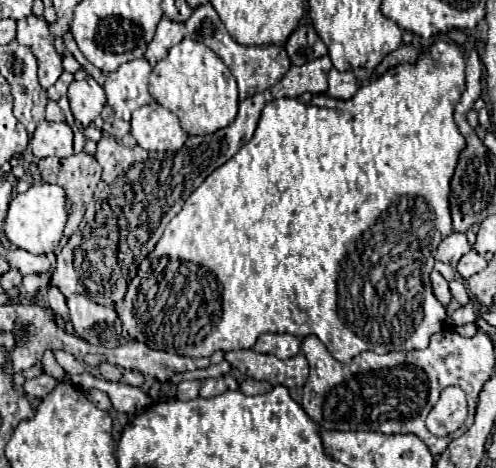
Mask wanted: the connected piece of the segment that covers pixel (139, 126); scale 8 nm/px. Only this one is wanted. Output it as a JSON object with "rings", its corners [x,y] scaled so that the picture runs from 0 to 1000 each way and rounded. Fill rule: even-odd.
{"rings":[[[304,216],[264,250],[264,288],[292,323],[361,323],[377,301],[361,254],[341,233]]]}

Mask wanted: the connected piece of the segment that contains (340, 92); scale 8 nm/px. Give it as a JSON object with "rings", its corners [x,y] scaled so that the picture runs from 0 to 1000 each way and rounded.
{"rings":[[[667,147],[663,160],[659,160],[659,173],[663,173],[663,190],[655,194],[663,207],[675,207],[675,212],[708,212],[720,194],[720,182],[716,182],[716,160],[708,152],[679,152],[679,147]]]}

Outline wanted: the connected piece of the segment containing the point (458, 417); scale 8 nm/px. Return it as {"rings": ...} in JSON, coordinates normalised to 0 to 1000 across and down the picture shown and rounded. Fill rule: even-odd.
{"rings":[[[897,827],[889,835],[885,857],[861,887],[861,917],[881,929],[897,934],[921,921],[942,895],[942,853],[929,827]]]}

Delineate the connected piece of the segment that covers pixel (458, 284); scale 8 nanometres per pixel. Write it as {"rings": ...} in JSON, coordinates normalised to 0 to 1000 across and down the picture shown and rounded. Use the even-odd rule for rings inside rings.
{"rings":[[[921,592],[917,600],[909,600],[909,630],[913,630],[913,639],[917,639],[921,647],[929,647],[929,652],[946,647],[942,618],[938,618],[938,609],[933,609],[933,600],[929,600],[925,592]]]}

